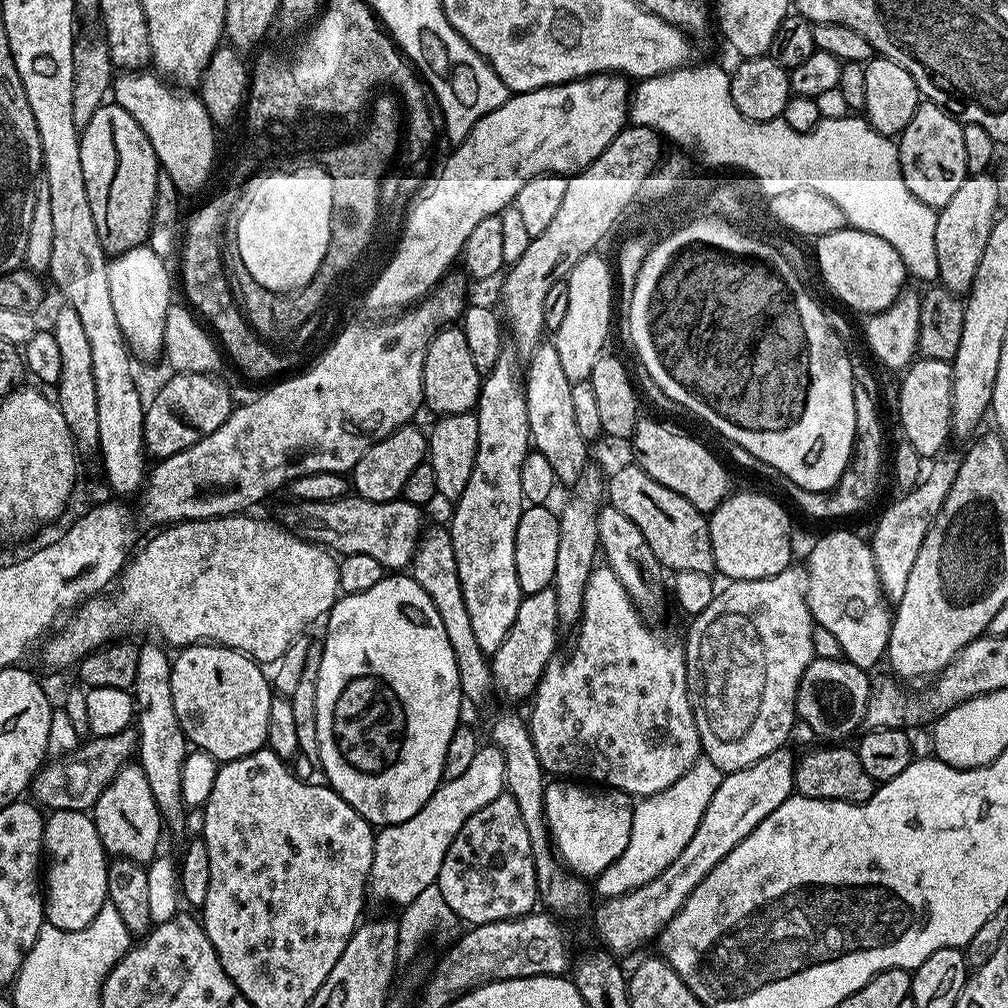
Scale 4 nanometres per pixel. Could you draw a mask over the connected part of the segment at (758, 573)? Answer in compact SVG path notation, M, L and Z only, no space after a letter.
M733 491L708 516L710 546L716 572L729 581L761 580L777 576L793 563L791 532L794 521L772 496L760 492Z

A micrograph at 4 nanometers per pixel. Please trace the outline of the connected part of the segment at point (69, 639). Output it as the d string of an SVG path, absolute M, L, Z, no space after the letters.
M237 514L218 516L215 520L185 520L157 531L160 533L140 553L137 551L131 563L120 573L120 593L113 600L88 600L75 609L73 620L68 625L65 623L43 641L45 662L52 668L68 668L72 663L73 667L88 653L115 641L119 637L116 635L120 632L120 620L130 619L132 611L156 623L165 641L160 640L165 645L211 642L234 648L257 662L279 661L286 646L305 631L307 624L314 623L319 616L320 619L327 617L341 591L337 557L329 549L310 540L301 540L296 533L276 524L255 520L252 514Z

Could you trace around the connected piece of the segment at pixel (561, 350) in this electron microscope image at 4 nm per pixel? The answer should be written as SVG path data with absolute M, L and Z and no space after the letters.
M589 254L569 270L566 283L566 318L562 318L562 326L558 326L554 334L554 343L562 361L562 371L568 380L575 382L589 379L594 362L605 355L604 343L608 340L608 327L612 324L612 272L600 254Z

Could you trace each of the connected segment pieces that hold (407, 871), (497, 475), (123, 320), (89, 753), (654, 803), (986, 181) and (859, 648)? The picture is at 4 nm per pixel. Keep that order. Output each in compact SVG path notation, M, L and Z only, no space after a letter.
M481 746L467 770L458 774L458 778L444 780L436 787L426 806L422 806L414 818L381 827L376 832L374 862L368 875L371 895L388 904L405 906L416 899L422 890L435 885L446 858L446 850L450 850L450 842L458 838L458 830L462 830L462 826L466 826L468 819L478 814L482 806L505 795L505 774L503 752L495 746Z
M505 346L498 354L494 370L483 377L480 400L474 409L478 418L478 450L474 458L474 470L470 470L470 482L466 482L466 490L462 490L462 494L454 502L453 508L456 509L452 512L452 524L450 523L462 597L465 599L466 611L470 614L475 641L485 654L496 652L498 646L506 642L506 634L510 634L510 626L514 626L514 617L518 615L518 606L522 599L518 586L518 570L514 570L514 538L518 534L520 516L526 507L522 494L522 462L530 451L530 437L522 364L520 366L519 362L521 363L515 347Z
M147 246L131 248L113 255L108 261L108 277L110 278L110 302L114 302L114 314L118 318L118 326L122 330L128 351L137 361L152 360L164 351L164 335L166 334L166 314L172 309L172 276L168 273L169 265L154 250Z
M135 727L122 730L122 734L85 739L76 751L53 759L41 767L30 785L31 799L48 810L88 812L95 808L102 790L110 786L112 779L130 763L137 752L138 732Z
M701 758L672 786L666 786L666 790L653 796L643 797L632 809L632 829L626 850L622 850L618 859L595 877L594 888L596 884L601 897L619 893L622 886L643 884L646 878L662 874L662 870L666 870L666 866L670 866L670 862L682 854L686 842L694 838L694 830L698 830L702 814L706 814L706 806L710 806L710 798L714 798L714 790L718 790L724 778L725 773L714 766L714 762Z
M978 172L968 175L962 182L962 186L958 186L957 192L950 197L950 202L946 202L946 206L937 211L934 226L934 251L938 253L939 283L943 287L957 294L967 294L972 291L972 283L978 274L978 262L982 262L982 254L986 254L986 242L998 219L996 208L1000 207L996 176L988 172Z
M828 532L817 539L806 561L806 595L813 621L834 634L843 659L872 670L888 651L893 609L880 589L871 543L852 532Z

